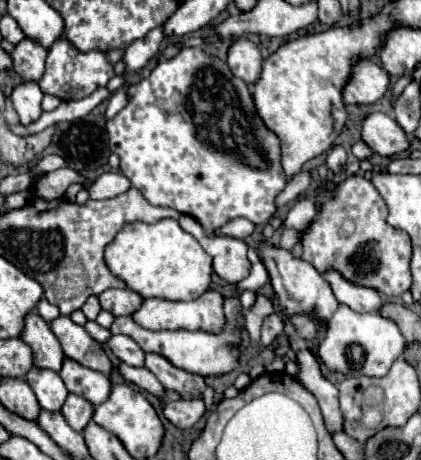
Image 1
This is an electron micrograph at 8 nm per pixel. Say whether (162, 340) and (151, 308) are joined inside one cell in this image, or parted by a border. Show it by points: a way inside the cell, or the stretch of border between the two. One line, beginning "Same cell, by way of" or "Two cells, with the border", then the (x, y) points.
Two cells, with the border (132, 316), (132, 319), (140, 327), (151, 329), (152, 331), (186, 330), (194, 332), (200, 330), (206, 333), (217, 334)

